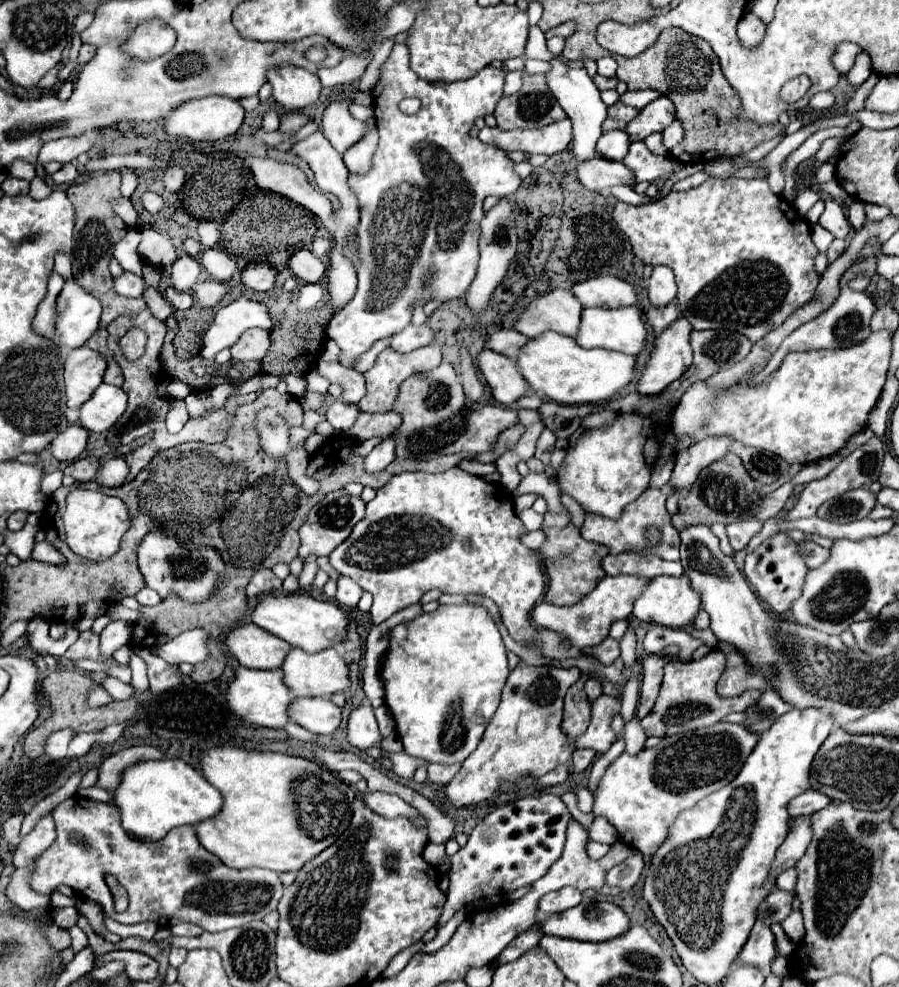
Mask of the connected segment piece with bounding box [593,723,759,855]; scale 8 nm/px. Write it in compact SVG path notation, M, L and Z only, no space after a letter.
M717 723L705 729L663 737L657 747L643 749L637 755L623 751L599 779L597 793L593 791L593 815L605 817L619 831L623 843L635 847L637 841L637 849L643 855L655 855L663 841L667 841L669 827L677 815L729 785L757 741L759 735L745 729L745 725Z

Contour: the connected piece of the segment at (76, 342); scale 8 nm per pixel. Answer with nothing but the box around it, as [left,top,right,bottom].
[55,279,101,349]

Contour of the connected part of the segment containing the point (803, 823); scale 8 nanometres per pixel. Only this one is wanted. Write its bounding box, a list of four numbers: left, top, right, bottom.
[771,817,811,879]

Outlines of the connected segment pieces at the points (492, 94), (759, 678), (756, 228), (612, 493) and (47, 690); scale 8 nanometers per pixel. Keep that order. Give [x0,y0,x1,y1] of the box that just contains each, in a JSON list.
[[327,45,523,369],[717,643,767,697],[613,177,819,343],[557,413,657,519],[23,671,135,759]]

